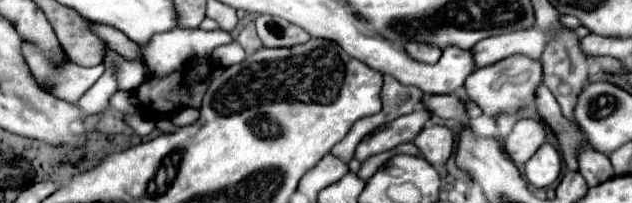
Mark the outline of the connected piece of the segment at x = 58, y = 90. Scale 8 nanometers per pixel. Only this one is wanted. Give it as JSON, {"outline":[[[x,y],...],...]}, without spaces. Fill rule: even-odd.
{"outline":[[[22,45],[22,53],[28,59],[30,71],[36,77],[36,81],[48,83],[50,89],[56,93],[56,97],[74,105],[104,73],[102,65],[92,69],[82,69],[72,61],[64,63],[62,67],[52,67],[48,61],[44,61],[44,57],[40,57],[40,51],[34,49],[34,45]]]}

